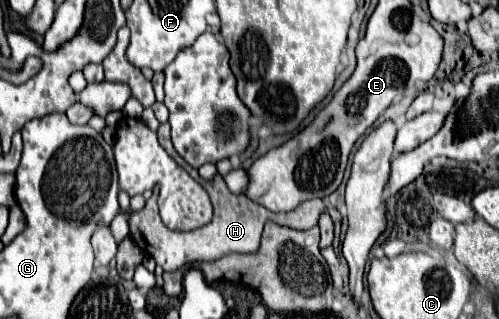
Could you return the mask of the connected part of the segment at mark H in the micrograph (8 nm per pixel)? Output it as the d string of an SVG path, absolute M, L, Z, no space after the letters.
M162 123L158 127L158 141L164 147L167 153L183 167L190 176L204 185L204 189L210 193L212 205L214 205L214 217L208 225L194 229L194 231L170 231L164 223L158 212L158 194L159 188L153 189L153 195L146 201L146 207L142 211L134 211L128 215L128 225L130 225L130 235L134 241L138 241L138 247L144 249L148 255L152 255L156 259L156 263L164 269L164 271L176 271L180 267L184 267L186 263L196 263L196 261L218 261L220 257L228 255L228 253L256 253L260 249L260 237L262 237L262 229L264 223L270 219L278 225L290 227L290 229L312 229L318 225L320 215L324 213L326 205L322 199L312 199L304 205L300 205L300 209L294 209L292 213L272 213L268 209L264 209L262 205L256 205L254 201L248 201L244 195L234 195L230 193L230 189L226 187L224 179L220 175L216 175L214 179L203 179L199 176L198 170L188 165L172 147L170 141L170 125Z

